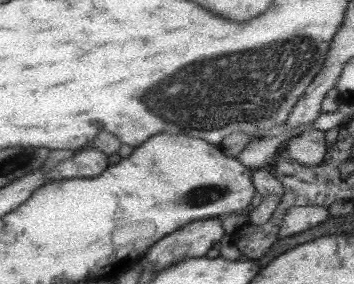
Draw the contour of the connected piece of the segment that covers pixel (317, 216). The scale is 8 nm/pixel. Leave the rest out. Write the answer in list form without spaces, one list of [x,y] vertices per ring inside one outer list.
[[[312,204],[311,206],[293,207],[284,214],[277,237],[281,238],[292,235],[292,233],[300,233],[300,231],[324,221],[326,216],[327,208],[322,206]]]

